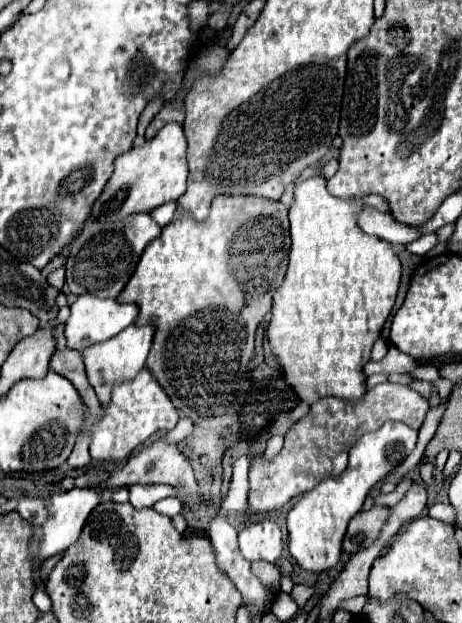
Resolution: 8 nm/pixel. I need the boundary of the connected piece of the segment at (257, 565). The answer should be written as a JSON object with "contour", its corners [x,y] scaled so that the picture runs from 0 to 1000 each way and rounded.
{"contour":[[[554,900],[543,909],[545,918],[563,929],[589,958],[606,947],[606,915],[578,900]]]}

